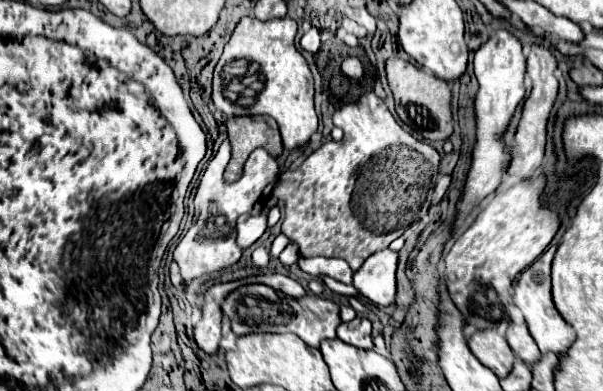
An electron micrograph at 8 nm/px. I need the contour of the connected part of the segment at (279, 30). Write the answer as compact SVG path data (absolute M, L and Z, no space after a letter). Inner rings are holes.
M243 17L215 67L213 103L225 115L269 115L279 123L283 147L303 147L317 131L313 75L295 47L297 23L291 17L259 21Z

